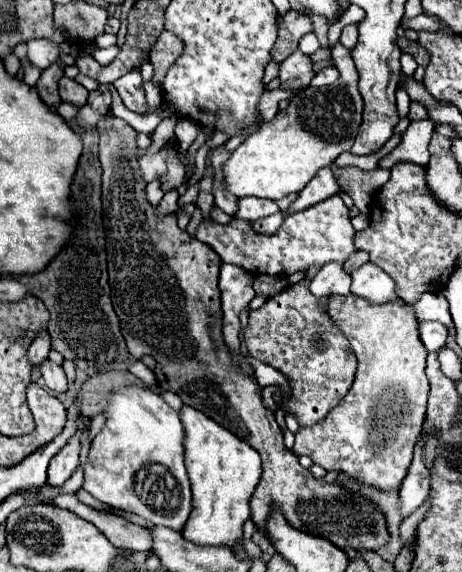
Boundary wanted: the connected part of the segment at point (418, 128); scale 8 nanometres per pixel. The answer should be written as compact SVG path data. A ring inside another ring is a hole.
M429 119L413 121L409 125L409 129L405 131L401 145L395 147L389 155L381 157L377 167L391 169L399 161L413 161L417 165L427 167L427 163L429 163L429 151L425 149L425 139L429 139L429 135L431 135L431 121Z

